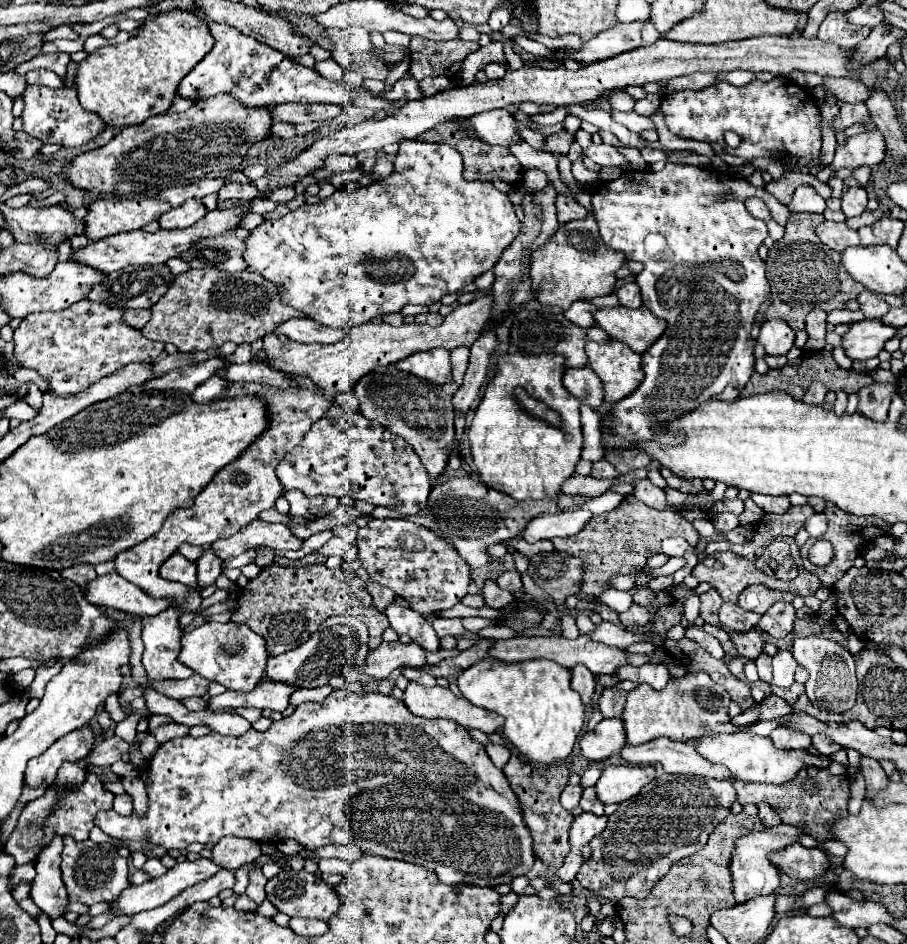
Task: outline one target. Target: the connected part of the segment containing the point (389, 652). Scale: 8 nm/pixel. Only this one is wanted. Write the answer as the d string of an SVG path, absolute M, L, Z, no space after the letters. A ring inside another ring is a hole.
M390 642L390 644L380 644L378 648L368 652L366 656L366 674L372 678L386 678L390 676L392 670L402 668L402 666L412 666L412 668L422 668L426 666L426 650L420 648L418 644L400 644L400 642Z

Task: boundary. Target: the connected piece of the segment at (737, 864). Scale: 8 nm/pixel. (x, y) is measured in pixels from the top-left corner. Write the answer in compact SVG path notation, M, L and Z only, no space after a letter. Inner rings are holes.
M778 824L778 826L772 826L772 828L764 828L760 832L750 832L750 834L734 840L732 858L730 858L728 868L730 868L730 874L732 874L736 904L742 904L742 900L750 900L750 896L770 894L778 888L780 874L774 868L774 864L770 864L770 860L766 858L766 852L768 850L780 850L780 848L796 842L798 834L802 834L802 830L788 826L788 824Z

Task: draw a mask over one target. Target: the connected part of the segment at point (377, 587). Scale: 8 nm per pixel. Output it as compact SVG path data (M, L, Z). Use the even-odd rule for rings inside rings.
M366 582L364 584L366 592L372 596L374 600L374 608L378 608L380 612L384 610L386 604L390 604L394 600L394 592L390 588L384 588L382 584L376 584L376 582Z

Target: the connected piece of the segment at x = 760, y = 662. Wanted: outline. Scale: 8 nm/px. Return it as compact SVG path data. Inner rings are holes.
M760 654L756 660L754 660L754 664L756 664L756 668L758 668L758 674L760 674L760 680L762 682L772 682L772 666L770 666L770 660L772 658L768 658L768 654Z

